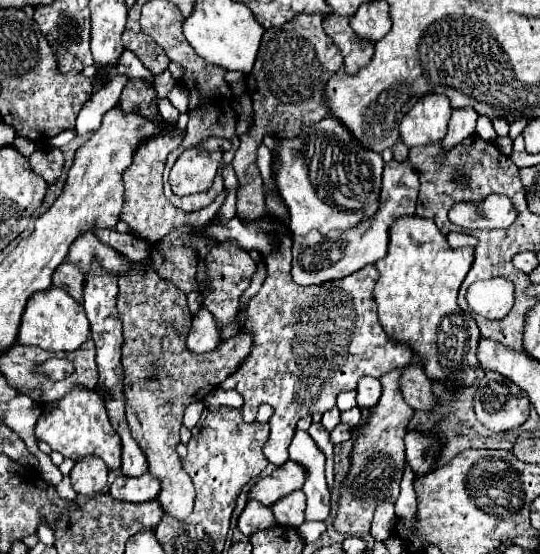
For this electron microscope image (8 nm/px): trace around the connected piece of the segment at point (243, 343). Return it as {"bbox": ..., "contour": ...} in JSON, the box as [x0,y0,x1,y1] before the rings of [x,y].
{"bbox":[118,258,252,520],"contour":[[[150,258],[130,262],[130,270],[120,276],[118,312],[124,324],[124,400],[126,418],[134,440],[146,452],[150,474],[162,482],[158,502],[164,512],[184,520],[192,512],[194,486],[190,476],[182,470],[176,446],[180,442],[180,428],[184,410],[192,402],[202,402],[212,388],[218,388],[236,368],[246,360],[252,350],[252,336],[242,330],[232,340],[220,342],[208,354],[192,354],[186,350],[186,336],[190,330],[190,310],[186,294],[178,292],[174,284],[166,284],[150,268]]]}

